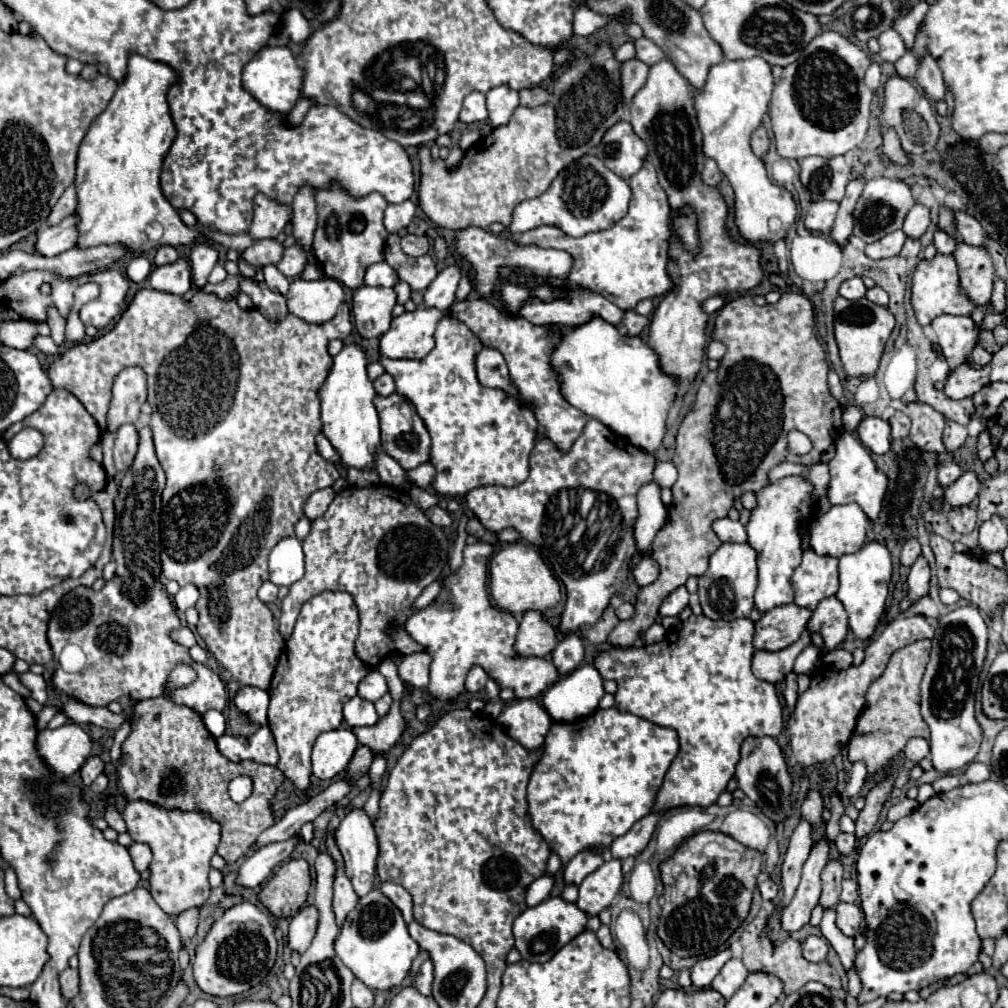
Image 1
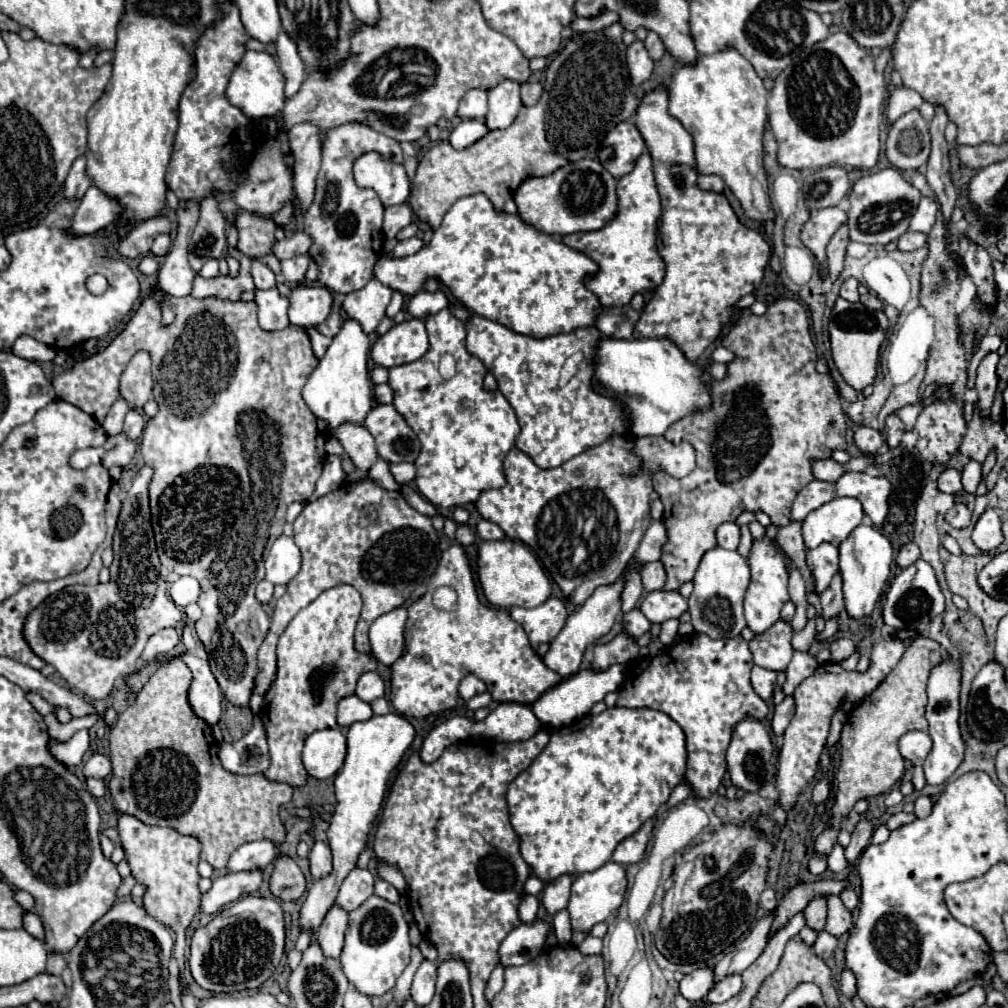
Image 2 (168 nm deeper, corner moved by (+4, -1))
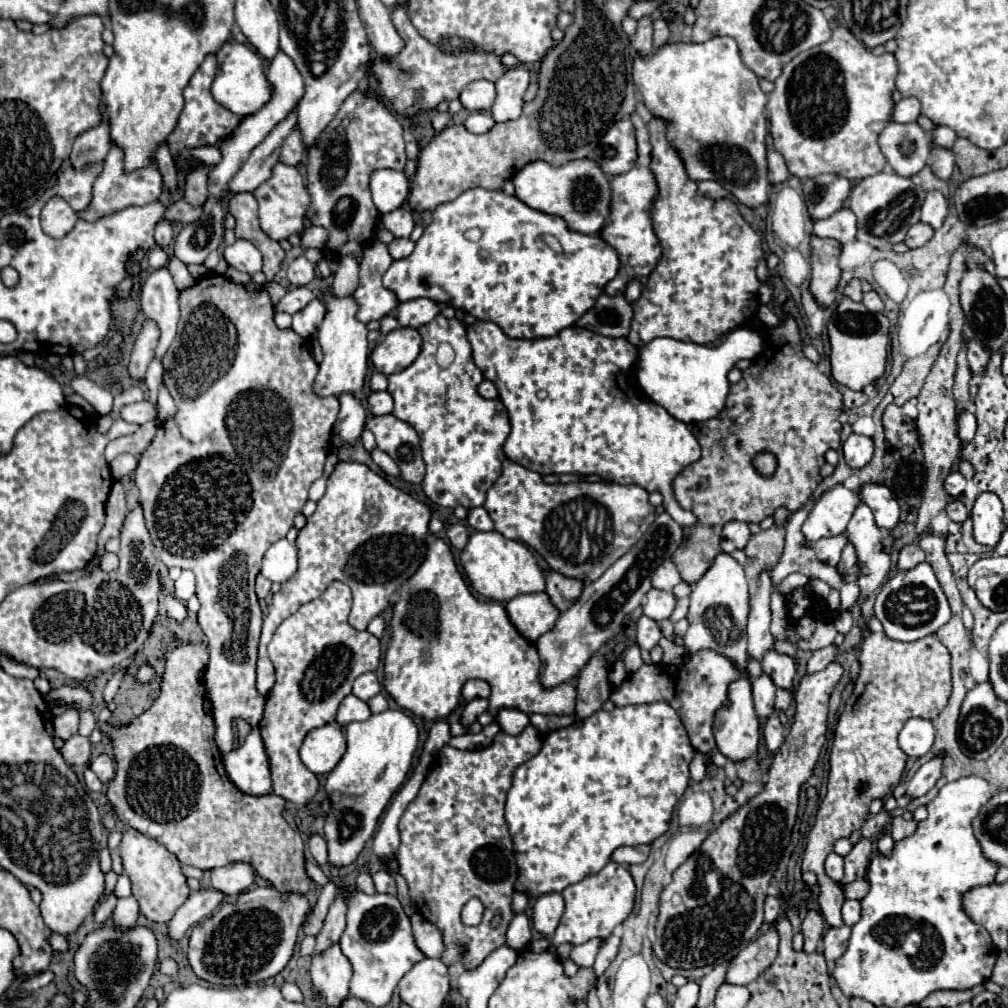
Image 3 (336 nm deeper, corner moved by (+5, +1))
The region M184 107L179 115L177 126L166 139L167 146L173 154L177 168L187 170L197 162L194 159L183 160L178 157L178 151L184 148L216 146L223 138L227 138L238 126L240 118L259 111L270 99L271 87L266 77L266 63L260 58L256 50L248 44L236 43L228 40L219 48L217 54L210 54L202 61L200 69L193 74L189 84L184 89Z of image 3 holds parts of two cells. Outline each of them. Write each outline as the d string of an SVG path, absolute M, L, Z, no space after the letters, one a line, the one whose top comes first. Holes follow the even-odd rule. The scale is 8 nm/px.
M228 40L216 54L218 69L211 83L210 91L213 99L242 118L259 111L270 99L271 87L266 77L266 63L256 50L248 44Z
M210 54L202 61L200 69L193 74L189 84L184 89L184 107L179 115L177 126L168 135L166 139L167 146L173 154L177 168L187 170L197 162L194 159L183 160L178 157L178 151L184 148L216 146L220 144L223 138L227 138L238 126L240 117L235 115L223 105L217 103L211 95L210 87L218 69L216 54Z

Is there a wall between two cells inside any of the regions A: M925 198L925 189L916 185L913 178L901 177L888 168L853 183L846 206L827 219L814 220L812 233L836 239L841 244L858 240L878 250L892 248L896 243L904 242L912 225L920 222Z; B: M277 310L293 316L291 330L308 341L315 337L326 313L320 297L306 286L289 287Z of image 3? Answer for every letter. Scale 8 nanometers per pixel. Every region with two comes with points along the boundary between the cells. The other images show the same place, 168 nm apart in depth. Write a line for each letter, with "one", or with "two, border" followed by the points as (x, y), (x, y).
A: two, border (845, 206), (856, 216), (856, 239)
B: two, border (317, 295), (311, 302), (291, 315)

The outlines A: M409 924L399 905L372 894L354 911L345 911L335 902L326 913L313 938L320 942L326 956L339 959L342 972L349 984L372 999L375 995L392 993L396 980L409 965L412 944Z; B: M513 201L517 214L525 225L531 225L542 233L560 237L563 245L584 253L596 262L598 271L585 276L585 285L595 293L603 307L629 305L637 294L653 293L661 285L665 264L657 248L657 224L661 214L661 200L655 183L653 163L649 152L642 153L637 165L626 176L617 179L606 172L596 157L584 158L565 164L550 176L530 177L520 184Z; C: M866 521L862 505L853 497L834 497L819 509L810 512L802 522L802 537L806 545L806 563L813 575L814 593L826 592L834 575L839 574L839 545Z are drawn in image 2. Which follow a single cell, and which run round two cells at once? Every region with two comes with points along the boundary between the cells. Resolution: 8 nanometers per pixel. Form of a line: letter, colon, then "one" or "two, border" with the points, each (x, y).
A: two, border (349, 912), (344, 935), (339, 958)
B: two, border (617, 180), (617, 209), (611, 221), (595, 230), (571, 232), (560, 237)
C: two, border (838, 546), (822, 542), (818, 546), (807, 549)

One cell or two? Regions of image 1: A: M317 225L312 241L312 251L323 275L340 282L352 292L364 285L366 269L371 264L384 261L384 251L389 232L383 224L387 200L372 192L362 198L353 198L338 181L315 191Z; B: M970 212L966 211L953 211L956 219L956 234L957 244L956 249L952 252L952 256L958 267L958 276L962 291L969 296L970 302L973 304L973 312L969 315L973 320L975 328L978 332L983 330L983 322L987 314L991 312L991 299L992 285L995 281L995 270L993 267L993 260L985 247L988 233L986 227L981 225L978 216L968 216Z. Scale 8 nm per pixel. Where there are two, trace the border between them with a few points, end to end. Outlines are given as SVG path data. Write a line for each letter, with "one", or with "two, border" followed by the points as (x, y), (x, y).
A: one
B: two, border (958, 240), (960, 239), (975, 247), (984, 247)

